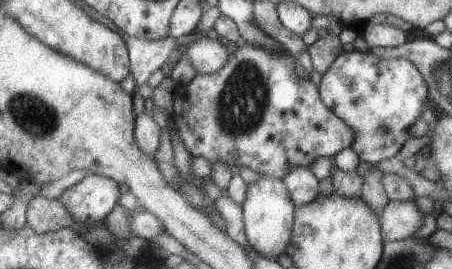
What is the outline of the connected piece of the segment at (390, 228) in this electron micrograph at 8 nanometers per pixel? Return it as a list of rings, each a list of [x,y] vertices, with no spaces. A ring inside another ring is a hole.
[[[414,199],[412,201],[390,201],[380,217],[383,237],[403,240],[414,237],[424,224],[424,216]]]

